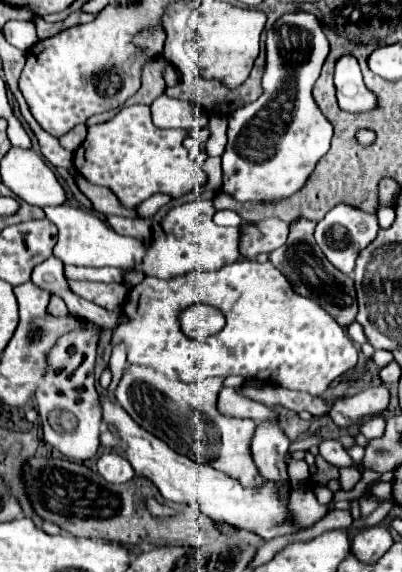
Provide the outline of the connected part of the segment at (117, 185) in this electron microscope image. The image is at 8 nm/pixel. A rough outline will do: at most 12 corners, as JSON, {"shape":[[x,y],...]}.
{"shape":[[150,106],[88,128],[74,168],[134,210],[208,182]]}

